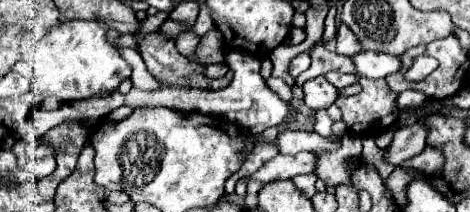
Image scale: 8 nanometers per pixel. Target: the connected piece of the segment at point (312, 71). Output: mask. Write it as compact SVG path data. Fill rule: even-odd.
M316 45L316 47L312 49L312 65L310 65L304 73L300 73L300 75L296 77L296 85L302 87L308 79L326 75L326 73L330 73L330 71L354 73L352 59L350 59L350 57L344 57L344 55L338 55L338 53L332 51L330 47Z

